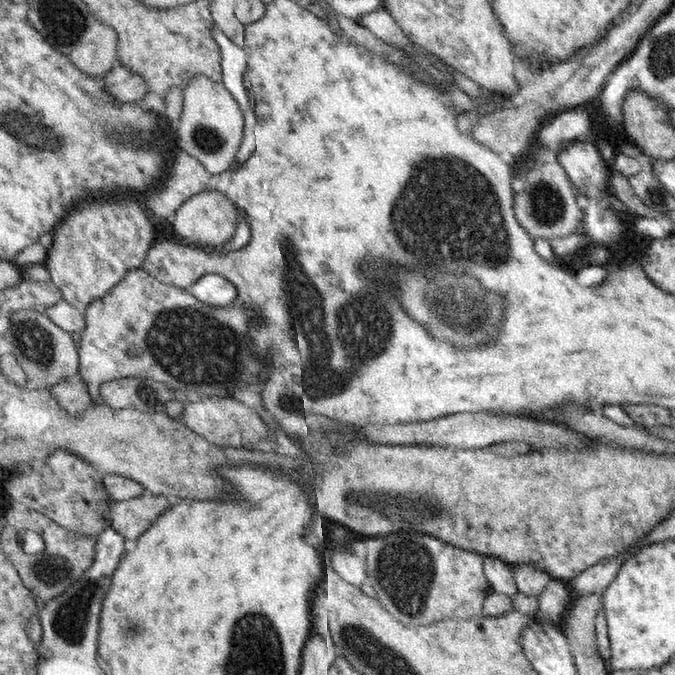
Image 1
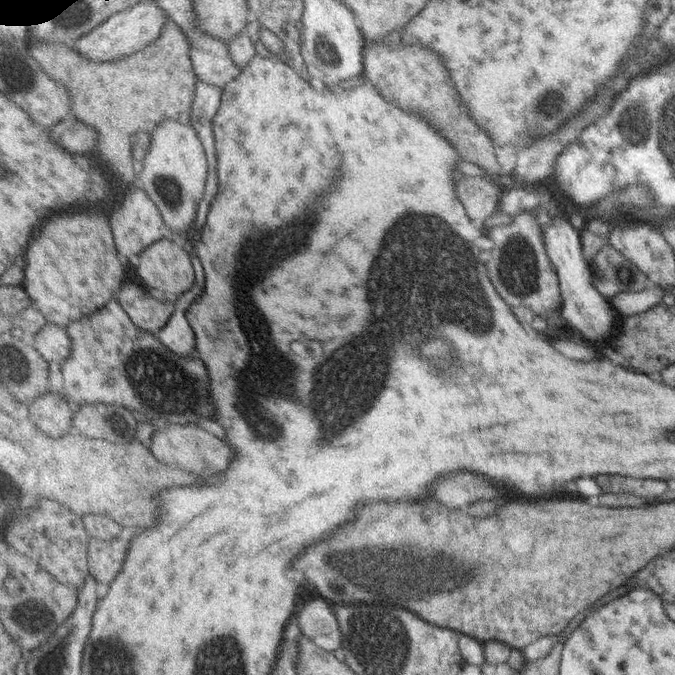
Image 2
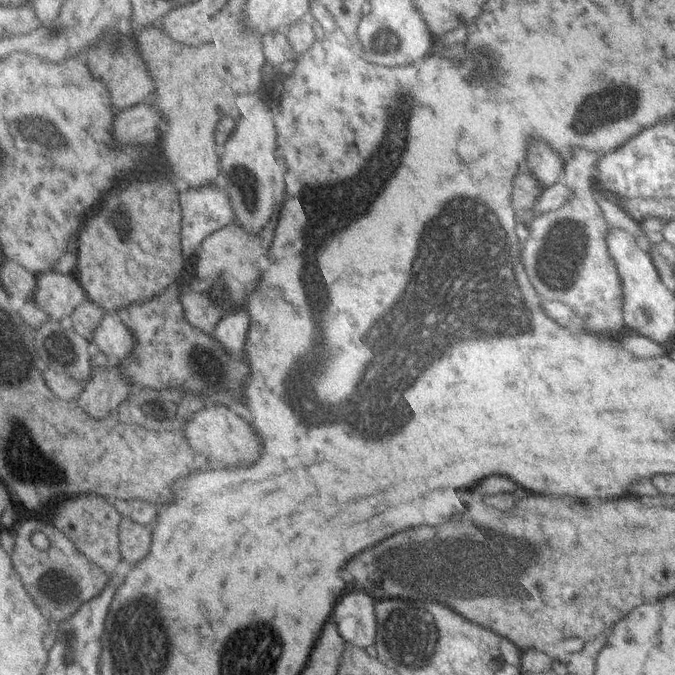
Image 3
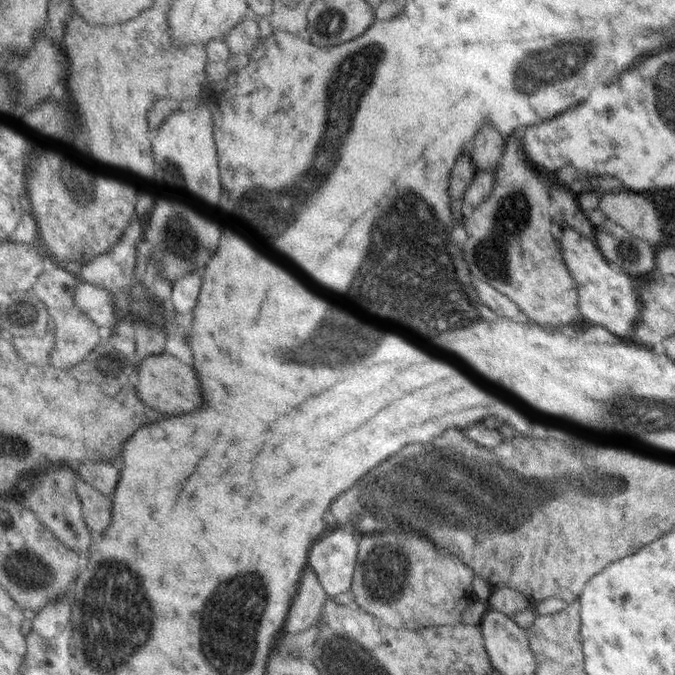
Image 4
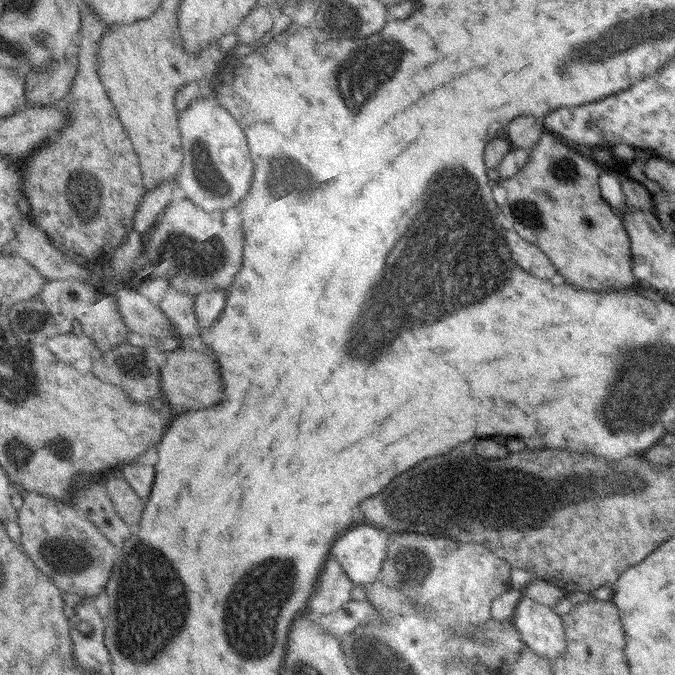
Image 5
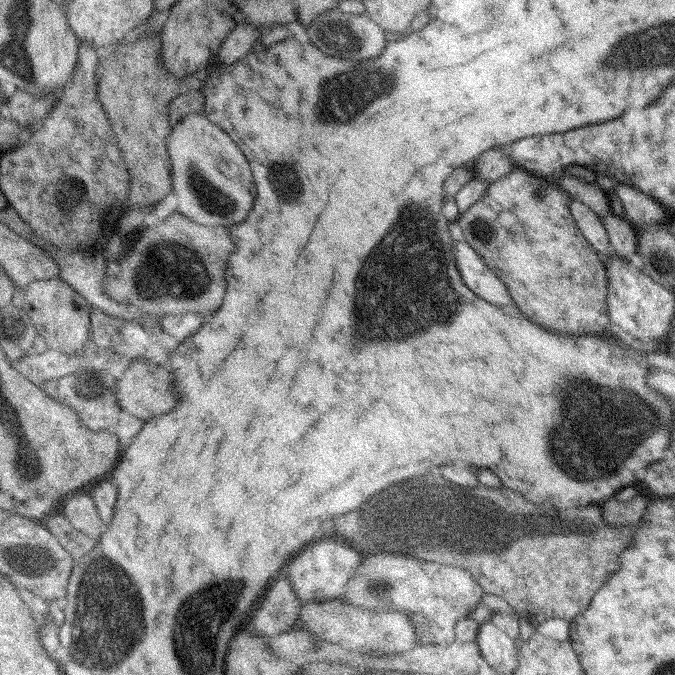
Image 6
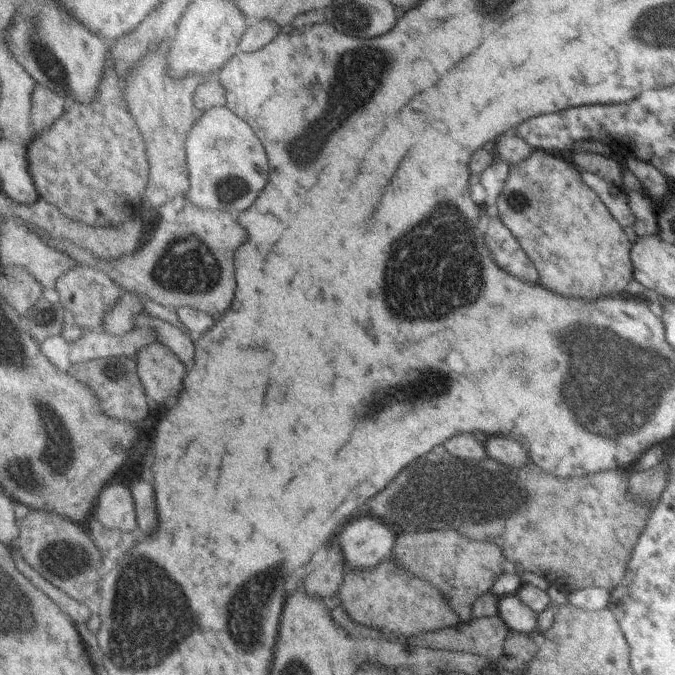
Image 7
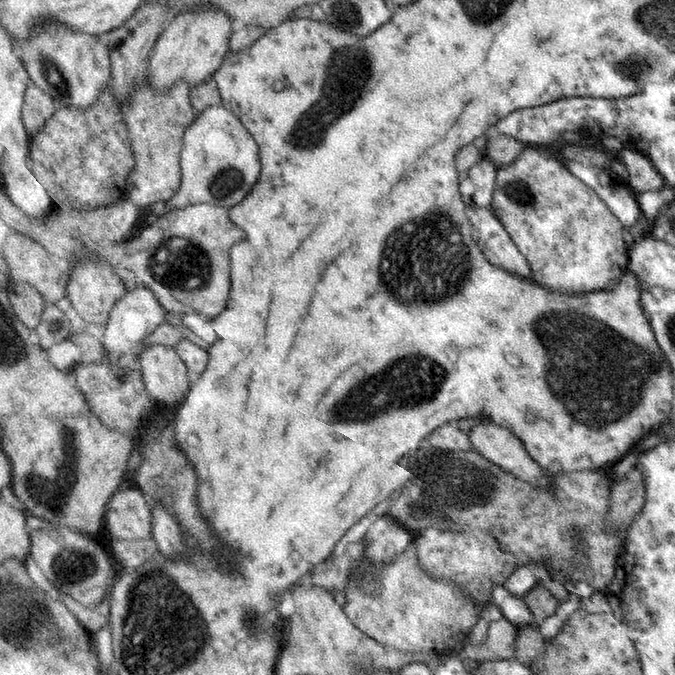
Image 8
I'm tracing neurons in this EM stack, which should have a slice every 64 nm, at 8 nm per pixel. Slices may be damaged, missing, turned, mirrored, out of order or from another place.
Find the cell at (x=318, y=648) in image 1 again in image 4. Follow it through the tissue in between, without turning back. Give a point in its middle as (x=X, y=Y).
(x=306, y=611)

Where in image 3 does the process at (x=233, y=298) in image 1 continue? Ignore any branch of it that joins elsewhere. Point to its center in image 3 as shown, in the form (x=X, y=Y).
(x=232, y=331)

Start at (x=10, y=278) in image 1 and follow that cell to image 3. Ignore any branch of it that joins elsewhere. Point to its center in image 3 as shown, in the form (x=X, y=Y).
(x=19, y=281)

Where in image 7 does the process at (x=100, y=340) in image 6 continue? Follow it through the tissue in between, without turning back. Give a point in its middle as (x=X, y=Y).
(x=170, y=335)

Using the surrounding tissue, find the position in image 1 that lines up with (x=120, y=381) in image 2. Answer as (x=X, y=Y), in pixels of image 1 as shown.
(x=146, y=348)

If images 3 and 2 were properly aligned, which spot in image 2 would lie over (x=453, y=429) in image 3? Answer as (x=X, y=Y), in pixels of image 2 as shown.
(x=429, y=427)

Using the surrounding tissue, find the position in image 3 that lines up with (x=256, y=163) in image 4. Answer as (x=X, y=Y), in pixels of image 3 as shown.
(x=315, y=160)

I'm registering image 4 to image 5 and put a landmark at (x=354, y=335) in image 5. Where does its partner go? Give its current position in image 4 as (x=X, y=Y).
(x=332, y=328)

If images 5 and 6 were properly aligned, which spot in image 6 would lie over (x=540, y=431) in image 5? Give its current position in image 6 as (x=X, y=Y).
(x=513, y=468)

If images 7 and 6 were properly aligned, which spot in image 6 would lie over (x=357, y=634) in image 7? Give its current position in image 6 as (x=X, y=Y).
(x=313, y=660)

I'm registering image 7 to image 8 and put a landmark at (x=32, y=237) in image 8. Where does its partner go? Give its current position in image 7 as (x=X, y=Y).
(x=23, y=230)

